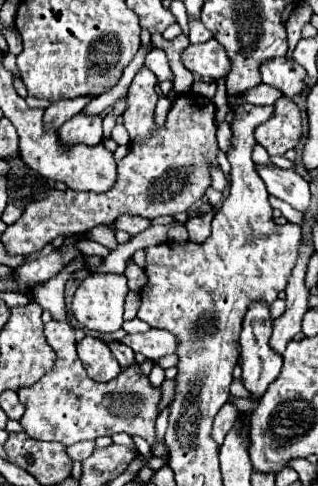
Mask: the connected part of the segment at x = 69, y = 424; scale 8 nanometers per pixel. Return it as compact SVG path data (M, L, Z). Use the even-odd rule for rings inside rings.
M49 321L44 324L44 335L55 349L57 361L53 371L41 377L41 381L17 391L19 401L25 407L25 415L19 419L23 431L37 441L59 441L67 447L79 441L97 439L101 435L111 437L123 431L143 437L153 447L153 455L165 459L165 465L169 465L169 447L163 441L157 441L155 433L161 387L151 385L149 375L141 373L139 363L135 361L133 365L121 369L121 373L107 383L97 383L85 373L77 357L75 335L69 325L63 321Z

